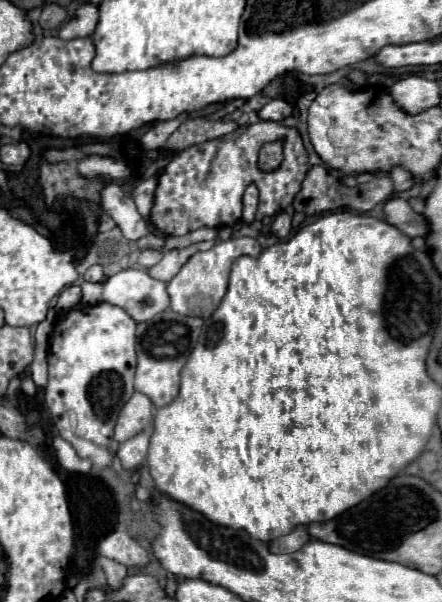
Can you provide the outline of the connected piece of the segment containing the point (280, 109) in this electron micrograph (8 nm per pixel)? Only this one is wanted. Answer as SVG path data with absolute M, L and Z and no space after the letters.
M273 100L259 110L261 120L273 120L273 122L281 122L289 114L291 114L291 106L287 102L281 102L281 100Z

